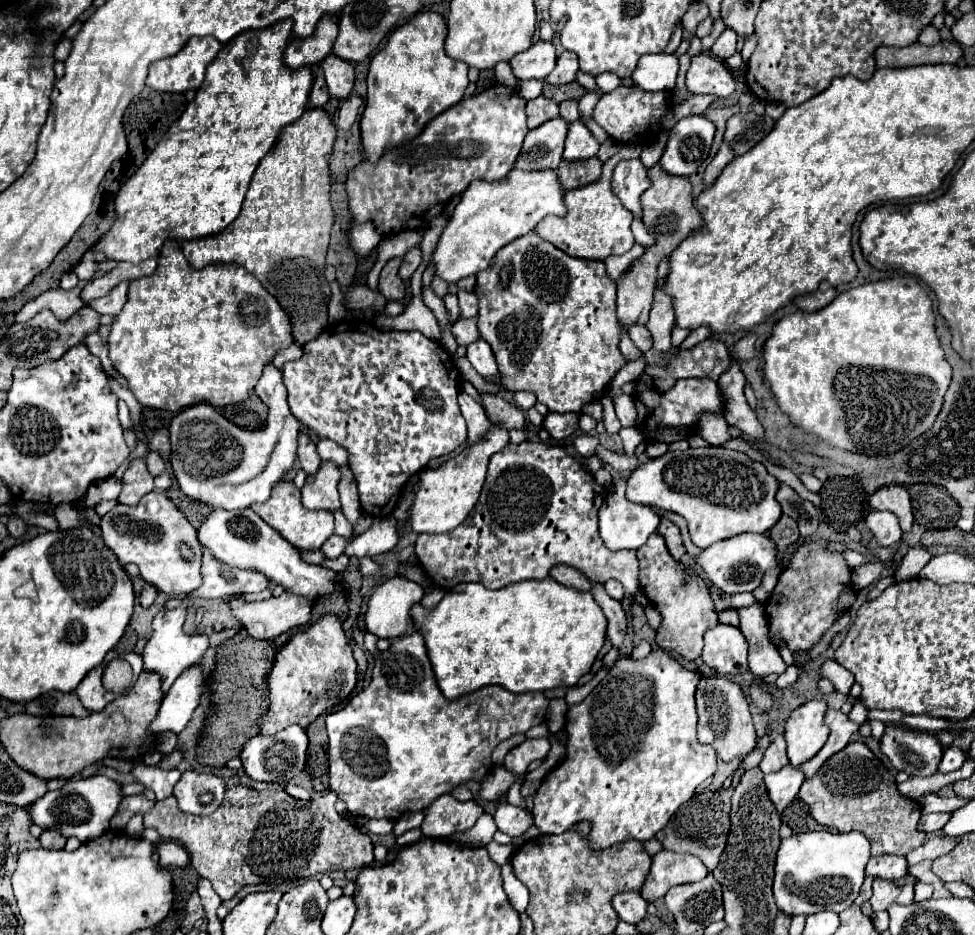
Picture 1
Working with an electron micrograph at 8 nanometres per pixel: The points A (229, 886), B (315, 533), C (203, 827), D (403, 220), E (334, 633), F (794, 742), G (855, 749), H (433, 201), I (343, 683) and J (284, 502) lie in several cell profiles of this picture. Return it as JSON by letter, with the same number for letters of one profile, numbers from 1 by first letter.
{"A":1,"B":2,"C":1,"D":3,"E":4,"F":5,"G":6,"H":3,"I":4,"J":2}

